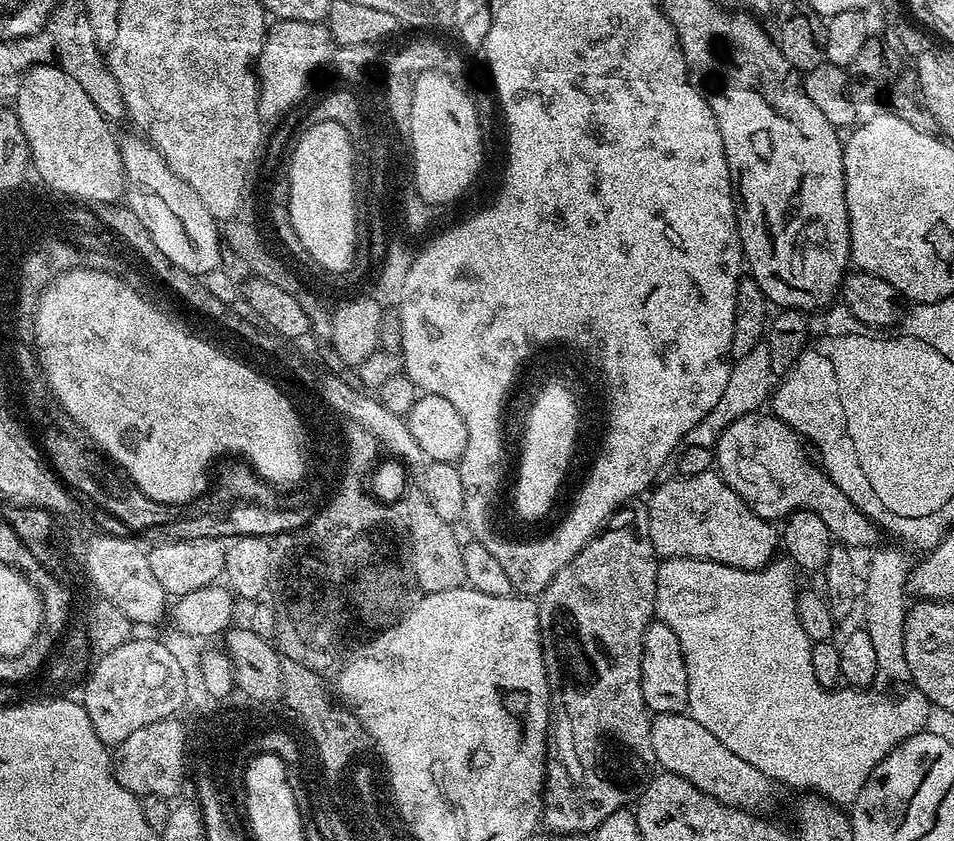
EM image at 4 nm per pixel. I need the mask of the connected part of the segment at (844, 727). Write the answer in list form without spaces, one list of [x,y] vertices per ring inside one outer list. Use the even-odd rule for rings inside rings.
[[[690,558],[661,559],[656,569],[655,615],[666,626],[670,626],[670,630],[674,630],[674,634],[678,634],[678,642],[682,646],[682,654],[686,662],[686,674],[688,675],[687,711],[698,722],[702,722],[702,726],[706,726],[706,730],[710,730],[710,734],[714,734],[714,738],[718,738],[718,742],[722,742],[722,746],[726,746],[726,750],[738,754],[738,758],[750,762],[750,766],[758,766],[758,770],[762,770],[762,774],[769,776],[777,785],[785,784],[788,788],[805,788],[808,791],[805,793],[815,794],[817,797],[827,800],[829,804],[837,806],[851,805],[862,790],[862,786],[866,786],[874,766],[878,766],[878,762],[882,762],[882,758],[886,758],[886,754],[890,754],[890,750],[894,750],[906,738],[910,738],[915,732],[921,731],[927,722],[930,705],[922,694],[922,690],[918,690],[918,686],[912,681],[910,666],[906,666],[904,627],[906,626],[906,618],[910,607],[909,569],[909,561],[876,560],[872,564],[872,569],[868,572],[868,581],[865,584],[863,581],[862,584],[863,591],[864,588],[868,591],[868,623],[866,623],[866,629],[870,634],[871,641],[874,642],[875,653],[878,658],[877,674],[875,674],[872,684],[859,690],[849,686],[840,686],[835,690],[818,690],[814,678],[812,654],[814,642],[806,634],[802,622],[798,619],[796,613],[798,592],[794,578],[794,568],[784,568],[784,558],[767,564],[765,568],[755,568],[754,570],[742,570],[734,566],[715,564],[709,560],[691,560]]]

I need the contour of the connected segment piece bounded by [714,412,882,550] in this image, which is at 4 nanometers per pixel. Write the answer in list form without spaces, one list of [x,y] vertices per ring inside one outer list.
[[[751,412],[722,430],[714,449],[714,468],[726,486],[730,486],[758,518],[780,522],[794,512],[813,512],[826,522],[826,530],[830,530],[837,545],[849,550],[870,547],[882,536],[876,521],[862,514],[862,510],[838,490],[823,467],[813,457],[813,461],[808,457],[804,447],[805,441],[777,416]]]

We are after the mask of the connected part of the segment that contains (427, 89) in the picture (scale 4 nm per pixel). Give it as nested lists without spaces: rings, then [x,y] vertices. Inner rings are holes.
[[[431,70],[421,73],[414,86],[410,135],[413,139],[415,185],[418,194],[435,206],[458,199],[464,188],[475,182],[475,176],[480,172],[480,147],[486,136],[480,131],[474,97],[460,82],[447,71]]]

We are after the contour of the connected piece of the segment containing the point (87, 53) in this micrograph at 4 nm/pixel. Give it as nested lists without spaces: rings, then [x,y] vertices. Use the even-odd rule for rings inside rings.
[[[62,12],[53,15],[50,20],[50,35],[53,38],[58,67],[66,70],[66,74],[70,74],[70,78],[75,78],[78,86],[86,90],[86,98],[94,102],[94,106],[104,115],[105,121],[113,122],[112,120],[120,119],[123,121],[126,113],[122,90],[118,86],[118,78],[114,78],[110,70],[105,53],[94,38],[94,29],[88,25],[88,20],[84,15],[76,13],[76,20],[74,13]]]

